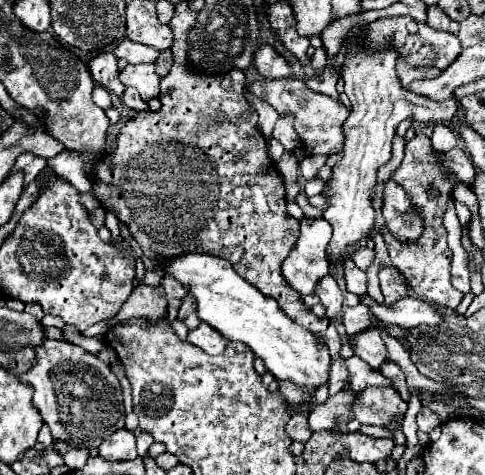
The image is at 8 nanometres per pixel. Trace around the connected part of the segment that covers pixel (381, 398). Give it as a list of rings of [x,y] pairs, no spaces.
[[[389,386],[389,388],[365,388],[357,394],[353,404],[355,418],[361,424],[381,426],[385,430],[401,430],[403,418],[407,412],[407,402]]]

